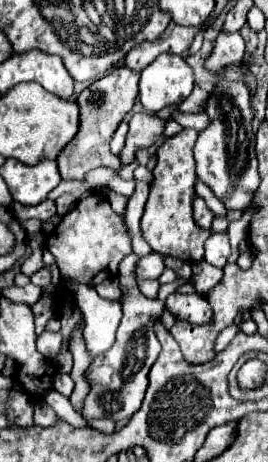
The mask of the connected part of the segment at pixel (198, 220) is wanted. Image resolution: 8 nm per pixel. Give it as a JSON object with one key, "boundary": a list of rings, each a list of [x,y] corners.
{"boundary":[[[195,196],[195,202],[193,202],[193,220],[195,220],[195,224],[197,224],[199,228],[205,228],[205,230],[207,230],[207,228],[211,226],[211,222],[213,222],[213,216],[211,216],[207,204],[205,204],[203,198],[199,198],[199,196]]]}

